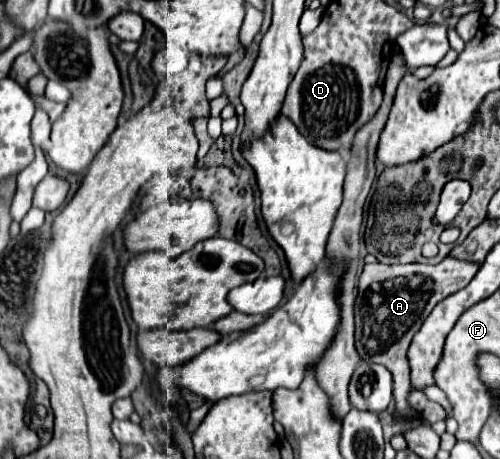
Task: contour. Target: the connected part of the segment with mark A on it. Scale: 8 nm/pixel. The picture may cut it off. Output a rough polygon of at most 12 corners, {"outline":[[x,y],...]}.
{"outline":[[477,263],[365,265],[355,349],[393,375],[393,419],[409,405],[413,333]]}

